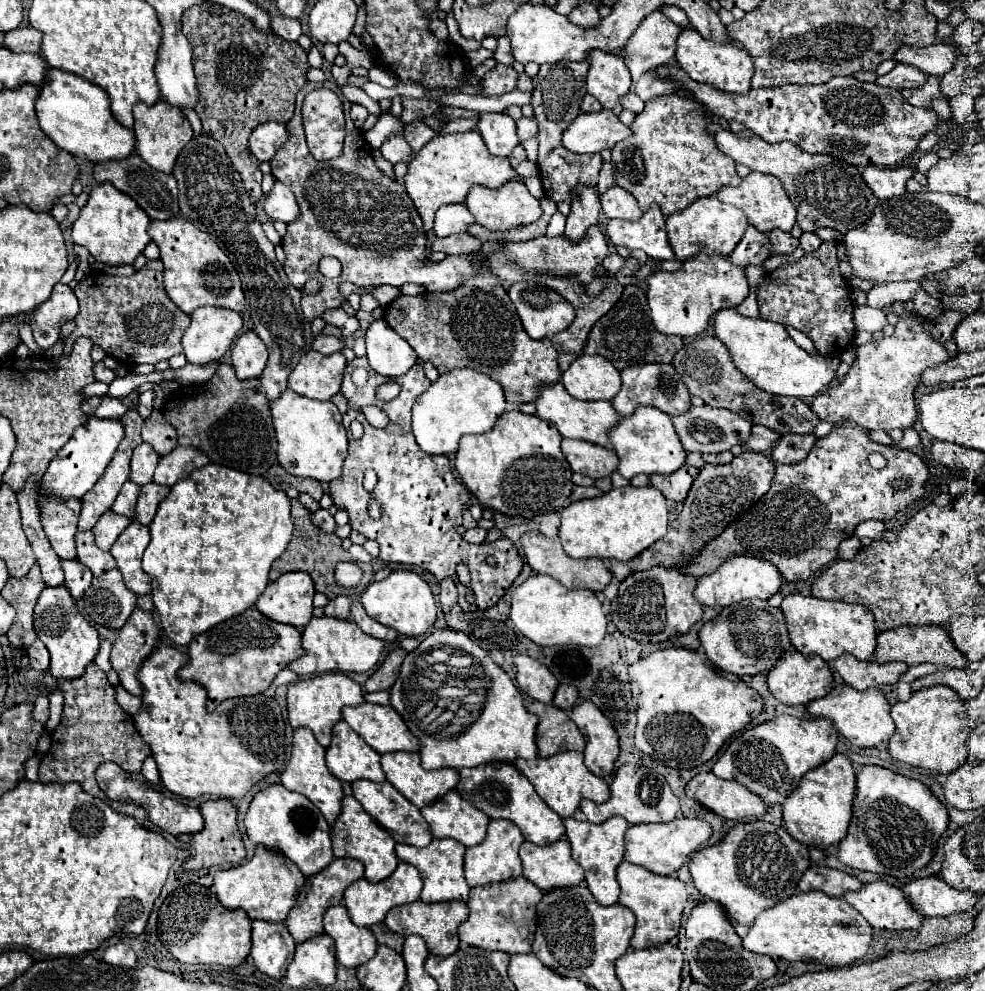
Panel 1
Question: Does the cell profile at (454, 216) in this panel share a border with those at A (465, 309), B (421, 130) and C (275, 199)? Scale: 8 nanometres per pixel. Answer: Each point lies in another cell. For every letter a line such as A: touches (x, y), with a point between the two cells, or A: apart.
A: apart
B: apart
C: apart

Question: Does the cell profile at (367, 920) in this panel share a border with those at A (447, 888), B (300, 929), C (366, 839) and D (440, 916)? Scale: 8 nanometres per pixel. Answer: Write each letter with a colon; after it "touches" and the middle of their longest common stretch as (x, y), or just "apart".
A: touches (418, 872)
B: touches (347, 887)
C: touches (382, 879)
D: touches (397, 906)

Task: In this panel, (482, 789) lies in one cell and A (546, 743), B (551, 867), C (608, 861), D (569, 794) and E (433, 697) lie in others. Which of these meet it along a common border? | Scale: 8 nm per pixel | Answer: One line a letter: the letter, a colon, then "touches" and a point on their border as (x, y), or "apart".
A: apart
B: touches (544, 845)
C: touches (564, 827)
D: touches (536, 791)
E: touches (486, 763)

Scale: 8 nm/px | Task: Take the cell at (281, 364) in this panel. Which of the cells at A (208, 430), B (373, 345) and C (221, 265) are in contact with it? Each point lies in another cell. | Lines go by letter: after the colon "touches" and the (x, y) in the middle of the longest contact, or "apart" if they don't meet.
A: touches (263, 389)
B: apart
C: touches (198, 226)

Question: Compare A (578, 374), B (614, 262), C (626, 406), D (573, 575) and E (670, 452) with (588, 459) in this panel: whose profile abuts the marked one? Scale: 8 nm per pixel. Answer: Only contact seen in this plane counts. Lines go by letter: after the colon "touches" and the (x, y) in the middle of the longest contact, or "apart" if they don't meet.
A: apart
B: apart
C: apart
D: apart
E: touches (617, 457)

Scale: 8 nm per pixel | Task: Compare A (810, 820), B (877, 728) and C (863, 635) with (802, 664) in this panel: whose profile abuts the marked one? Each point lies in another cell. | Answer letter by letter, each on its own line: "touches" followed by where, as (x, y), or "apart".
A: apart
B: touches (820, 697)
C: touches (810, 657)

